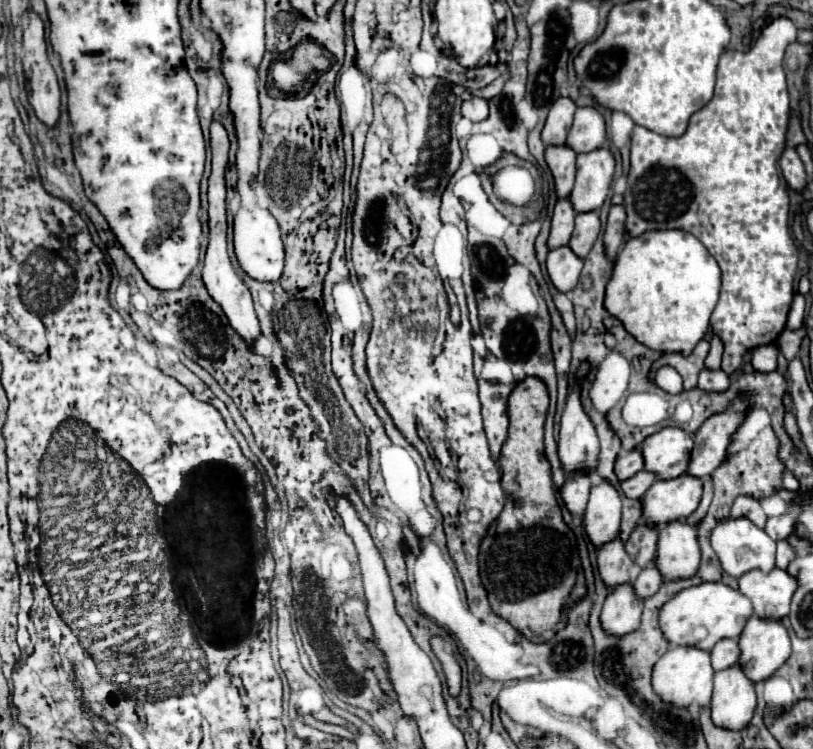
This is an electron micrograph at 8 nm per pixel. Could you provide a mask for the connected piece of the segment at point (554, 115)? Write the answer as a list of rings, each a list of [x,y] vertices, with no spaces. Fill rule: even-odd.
[[[560,98],[560,100],[556,100],[556,104],[552,104],[546,124],[542,128],[544,146],[558,146],[558,144],[566,142],[574,112],[576,112],[576,106],[570,98]]]

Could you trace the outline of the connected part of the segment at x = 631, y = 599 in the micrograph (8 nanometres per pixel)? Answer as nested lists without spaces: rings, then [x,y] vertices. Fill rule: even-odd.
[[[622,584],[620,588],[610,590],[602,606],[600,624],[608,636],[624,636],[640,626],[640,614],[642,602],[636,600],[630,584]]]

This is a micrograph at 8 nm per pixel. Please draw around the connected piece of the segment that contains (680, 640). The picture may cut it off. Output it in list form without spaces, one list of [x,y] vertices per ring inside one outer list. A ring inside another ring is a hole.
[[[704,582],[686,590],[680,590],[668,604],[660,608],[658,620],[664,638],[676,646],[694,646],[700,650],[712,650],[722,638],[738,638],[746,620],[752,616],[752,602],[720,582]]]

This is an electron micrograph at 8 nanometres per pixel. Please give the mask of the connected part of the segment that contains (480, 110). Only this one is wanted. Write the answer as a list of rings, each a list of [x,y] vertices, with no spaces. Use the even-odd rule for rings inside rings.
[[[472,98],[462,102],[462,116],[470,118],[472,122],[480,122],[488,116],[488,102],[484,98]]]

